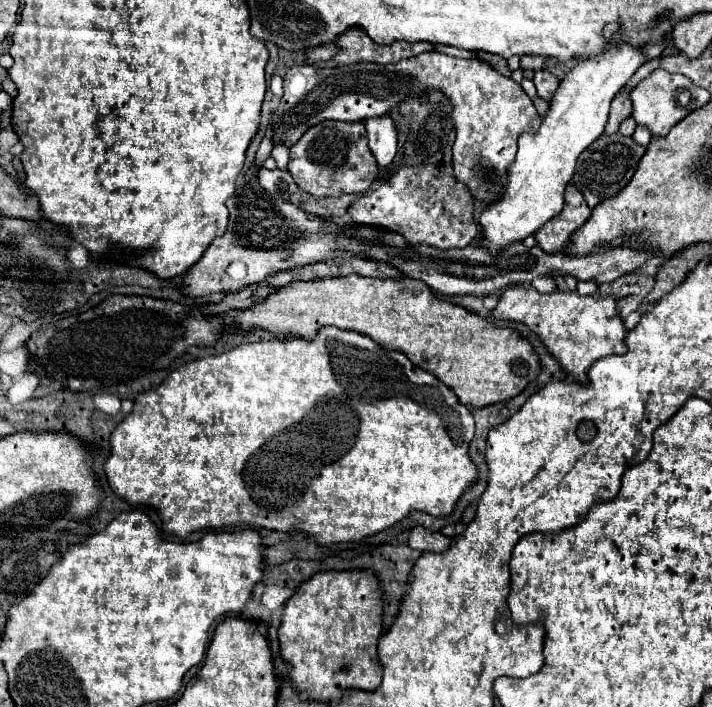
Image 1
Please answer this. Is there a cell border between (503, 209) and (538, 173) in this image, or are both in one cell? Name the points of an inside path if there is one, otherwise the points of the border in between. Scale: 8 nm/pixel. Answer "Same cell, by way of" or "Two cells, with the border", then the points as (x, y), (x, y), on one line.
Same cell, by way of (527, 191)

